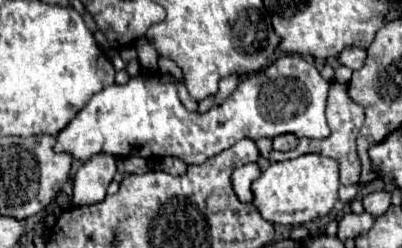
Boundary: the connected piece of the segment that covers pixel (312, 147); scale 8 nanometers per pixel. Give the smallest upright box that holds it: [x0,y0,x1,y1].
[255,81,365,185]

